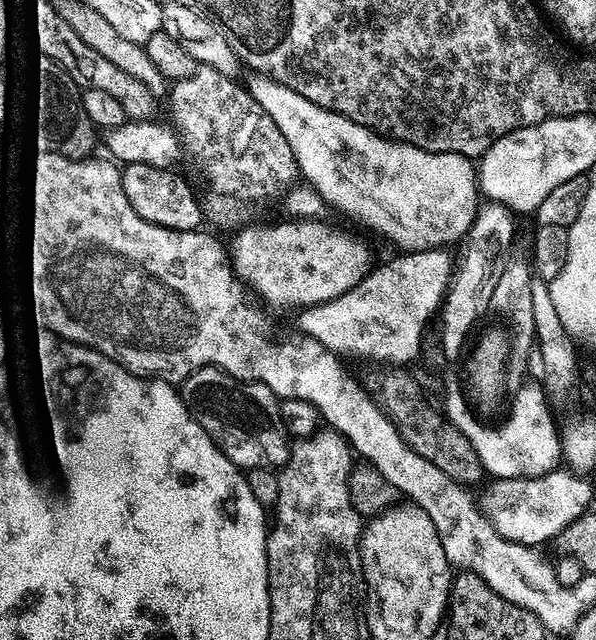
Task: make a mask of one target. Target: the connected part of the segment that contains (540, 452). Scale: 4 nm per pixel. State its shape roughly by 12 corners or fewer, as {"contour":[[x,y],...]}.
{"contour":[[530,380],[510,419],[474,426],[494,478],[542,478],[562,462],[547,391]]}

